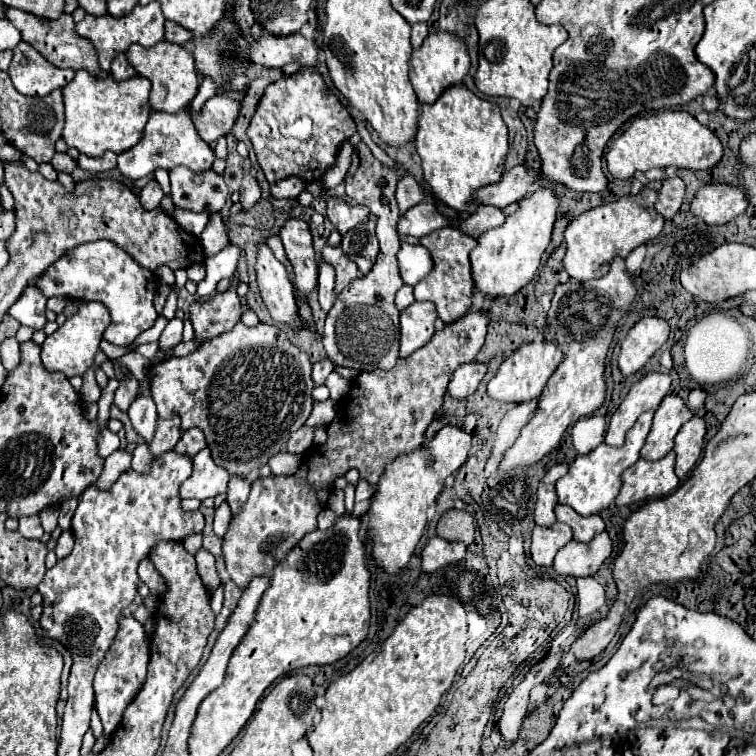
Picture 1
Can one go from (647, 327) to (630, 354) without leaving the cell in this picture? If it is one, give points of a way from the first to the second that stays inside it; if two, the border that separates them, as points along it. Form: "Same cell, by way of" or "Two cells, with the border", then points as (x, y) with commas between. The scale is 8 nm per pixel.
Same cell, by way of (643, 342)

